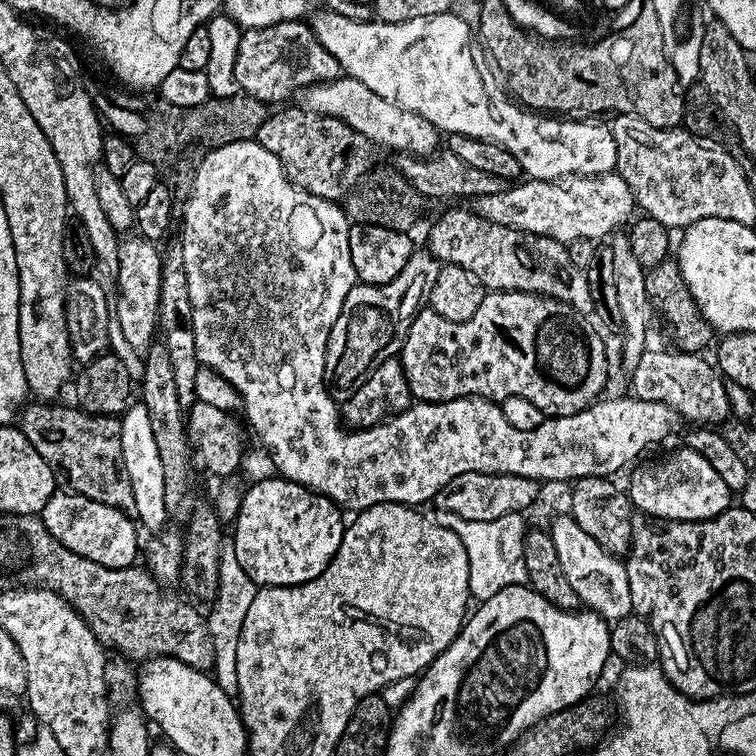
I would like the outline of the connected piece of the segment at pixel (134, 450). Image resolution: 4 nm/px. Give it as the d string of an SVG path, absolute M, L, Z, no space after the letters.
M139 402L129 403L128 409L119 417L119 422L122 462L134 490L134 516L143 531L145 528L148 534L155 534L165 527L169 515L164 501L166 482L162 482L162 462L158 459L158 446L154 443L154 434L150 430L146 406Z

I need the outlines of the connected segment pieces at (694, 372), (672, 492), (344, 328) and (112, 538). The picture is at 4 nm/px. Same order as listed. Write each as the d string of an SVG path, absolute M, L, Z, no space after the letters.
M645 350L638 366L630 374L632 380L631 395L637 400L662 402L675 410L677 417L696 420L700 426L720 426L724 419L729 419L728 390L719 371L695 352L652 352Z
M681 446L677 452L656 460L653 464L641 463L626 483L626 491L637 513L657 520L709 520L722 514L733 503L734 494L722 482L718 470L710 466L702 454Z
M413 250L406 266L390 282L385 284L366 284L358 282L346 294L346 302L342 306L342 314L338 314L338 322L330 330L330 338L326 346L326 366L324 367L324 383L328 385L328 393L334 398L347 398L378 370L382 362L391 356L399 357L400 347L404 344L406 334L412 325L412 319L422 307L426 293L432 287L434 278L438 278L438 270L442 267L439 260L427 250Z
M58 490L38 515L49 534L58 538L66 550L74 550L74 554L82 554L82 558L90 558L90 562L111 568L130 568L137 563L136 551L139 548L141 551L142 540L140 544L136 537L137 521L127 512L74 492Z

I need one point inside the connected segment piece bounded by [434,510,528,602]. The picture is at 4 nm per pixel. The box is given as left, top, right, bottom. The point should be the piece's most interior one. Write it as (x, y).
(494, 549)

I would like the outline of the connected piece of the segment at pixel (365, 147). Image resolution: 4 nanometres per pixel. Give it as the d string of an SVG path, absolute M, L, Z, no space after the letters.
M303 106L295 107L284 108L281 112L269 111L266 122L262 122L262 126L258 126L256 140L263 148L270 150L270 154L274 154L274 158L278 158L284 175L288 177L290 182L294 182L302 190L323 200L343 201L354 185L367 172L373 171L372 151L374 151L374 145L372 141L367 140L362 134L358 134L358 130L354 130L349 124L338 118L318 114Z

